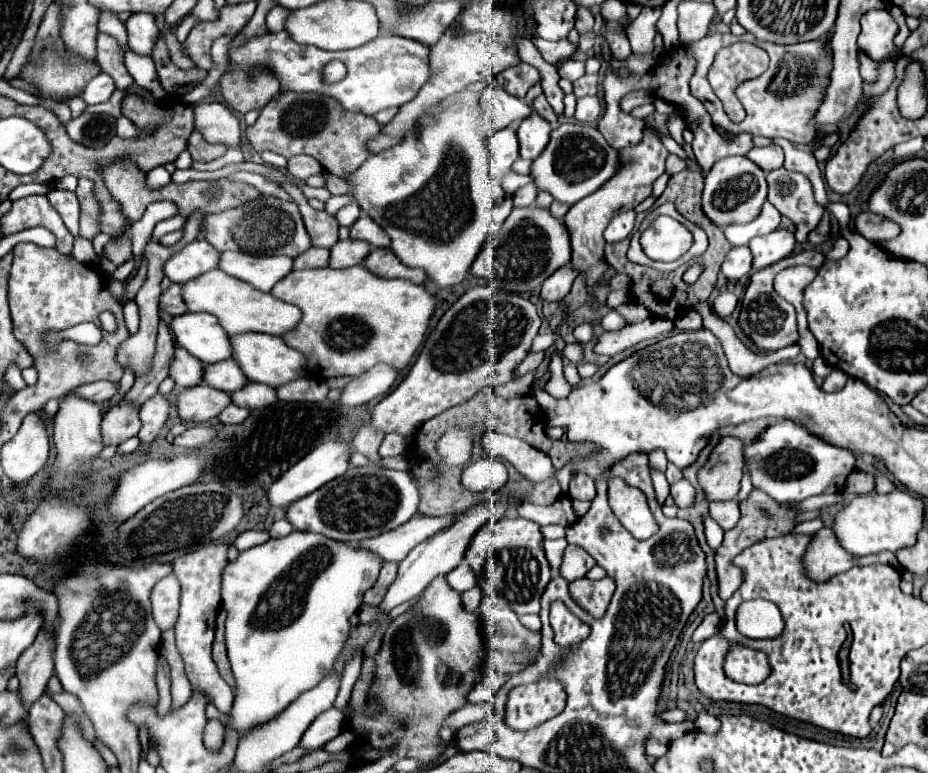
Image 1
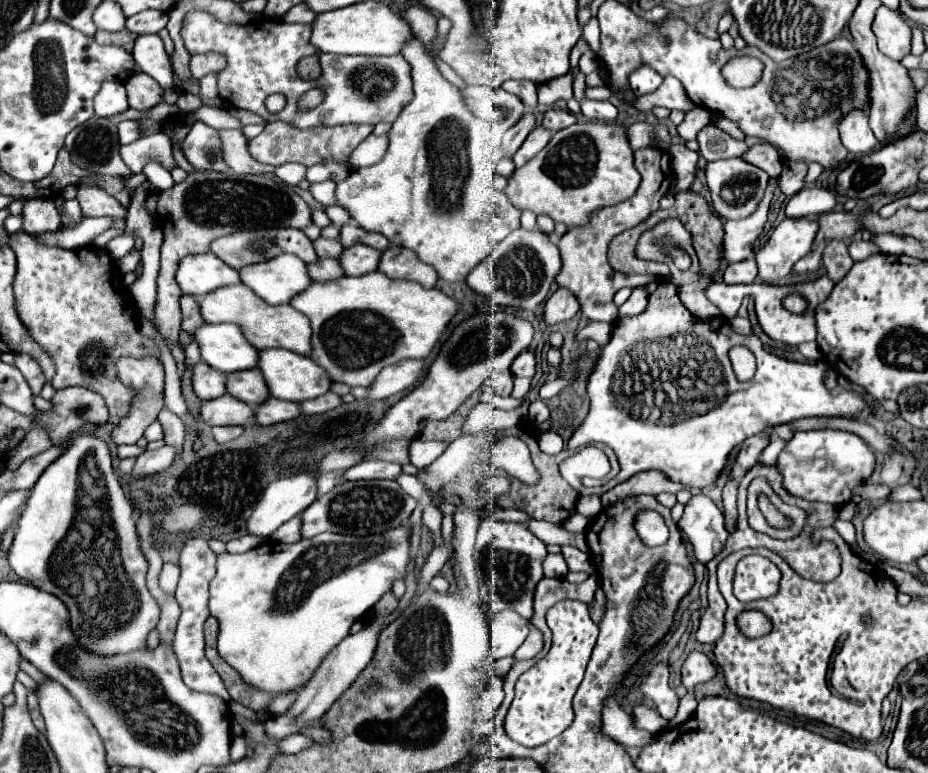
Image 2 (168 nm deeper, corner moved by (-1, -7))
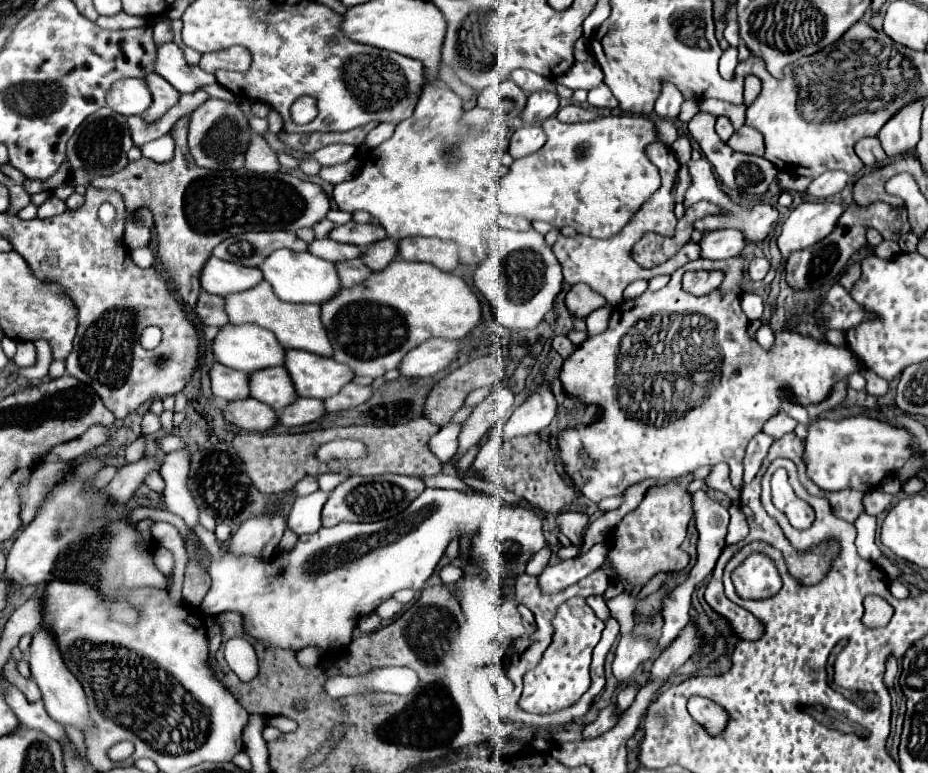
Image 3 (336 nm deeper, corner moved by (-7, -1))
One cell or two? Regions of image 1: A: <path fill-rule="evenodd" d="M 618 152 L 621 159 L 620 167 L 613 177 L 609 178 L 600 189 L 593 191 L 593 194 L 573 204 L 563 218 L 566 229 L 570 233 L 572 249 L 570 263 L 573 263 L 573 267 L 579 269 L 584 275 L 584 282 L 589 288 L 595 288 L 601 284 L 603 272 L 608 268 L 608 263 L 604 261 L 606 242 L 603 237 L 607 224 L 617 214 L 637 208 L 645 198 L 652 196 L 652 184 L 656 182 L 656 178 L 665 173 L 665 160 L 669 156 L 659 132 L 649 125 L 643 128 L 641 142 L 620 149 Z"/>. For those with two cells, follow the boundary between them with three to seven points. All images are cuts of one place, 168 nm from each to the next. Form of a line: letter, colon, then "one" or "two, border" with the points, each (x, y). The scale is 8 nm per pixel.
A: one

